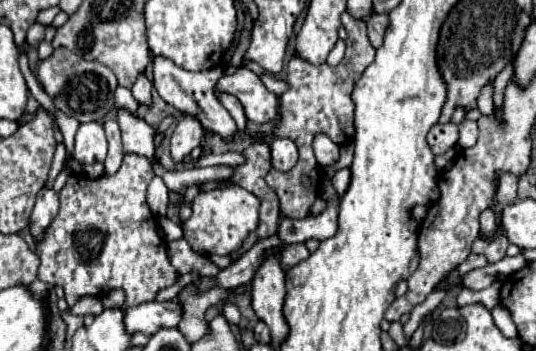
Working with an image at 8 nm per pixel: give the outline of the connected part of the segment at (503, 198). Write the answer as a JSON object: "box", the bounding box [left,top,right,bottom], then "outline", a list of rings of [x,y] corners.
{"box":[495,174,517,224],"outline":[[[505,174],[501,178],[501,184],[499,184],[499,192],[497,192],[497,204],[495,204],[495,222],[499,224],[501,220],[501,212],[505,206],[517,202],[517,178],[513,174]]]}

